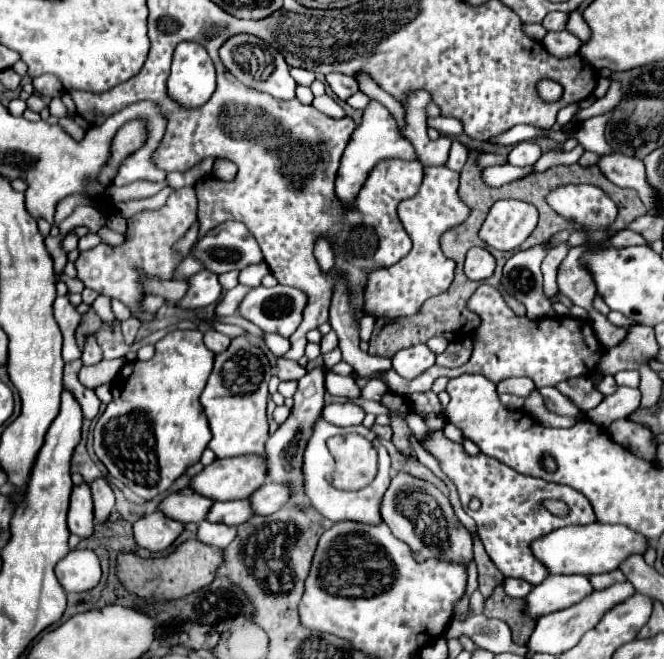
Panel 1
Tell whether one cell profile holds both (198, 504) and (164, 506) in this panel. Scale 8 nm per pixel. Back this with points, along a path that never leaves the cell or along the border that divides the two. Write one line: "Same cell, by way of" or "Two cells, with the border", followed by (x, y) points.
Same cell, by way of (181, 511)

